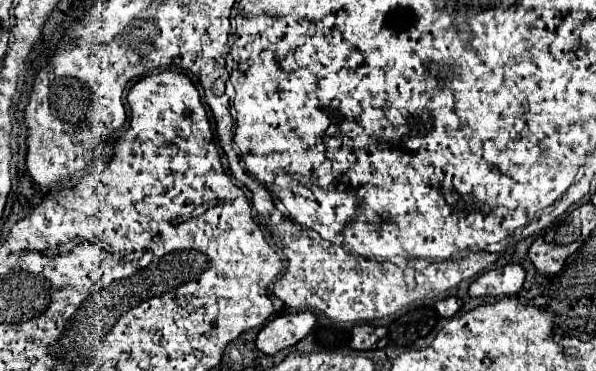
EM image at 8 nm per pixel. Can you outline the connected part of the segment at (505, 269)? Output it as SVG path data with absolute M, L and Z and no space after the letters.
M507 264L481 274L471 286L469 294L479 296L511 296L517 294L525 280L525 268L521 264Z

